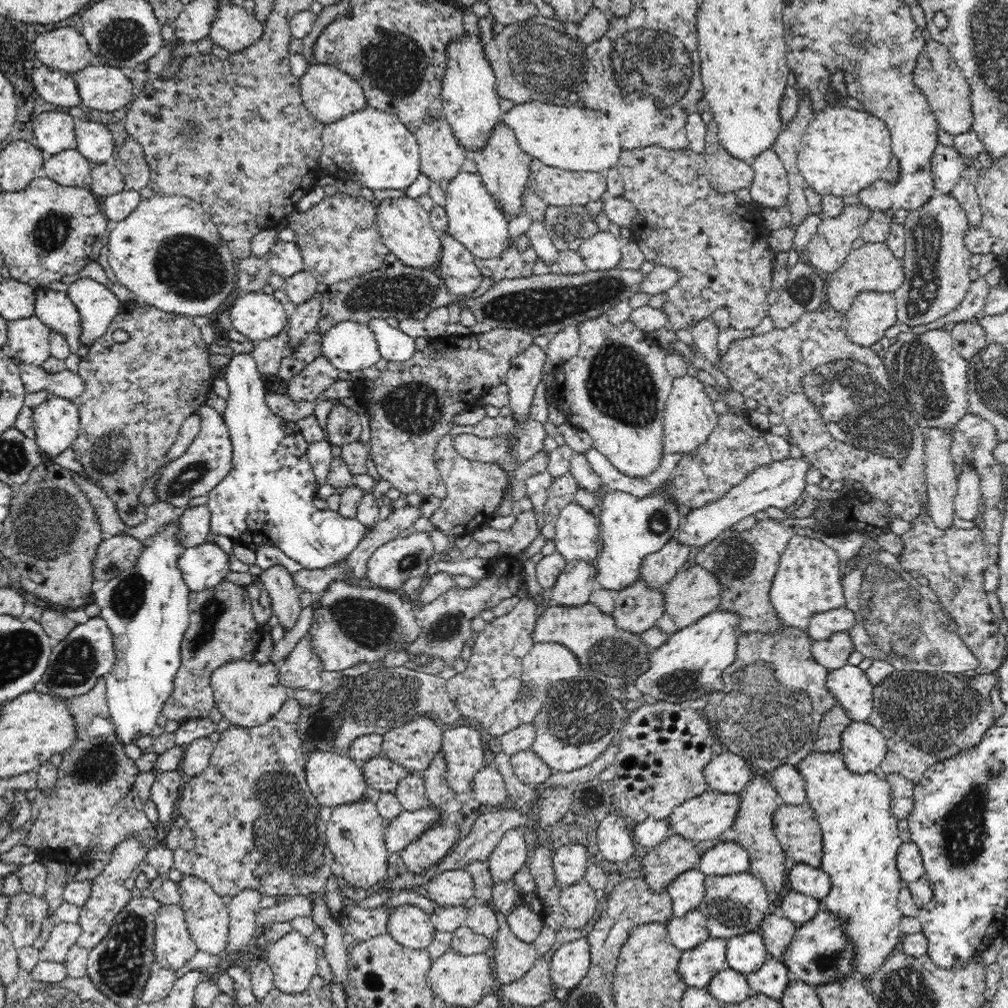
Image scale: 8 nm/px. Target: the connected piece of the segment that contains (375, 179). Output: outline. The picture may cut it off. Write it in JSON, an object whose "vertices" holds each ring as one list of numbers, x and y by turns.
{"vertices":[[372,107,357,110,336,122,325,124,322,141,322,173,358,183,360,187,373,192,377,190,406,191,408,186,411,186,418,179,418,176,421,176,420,152,415,133,408,130,408,126,400,120,396,113]]}

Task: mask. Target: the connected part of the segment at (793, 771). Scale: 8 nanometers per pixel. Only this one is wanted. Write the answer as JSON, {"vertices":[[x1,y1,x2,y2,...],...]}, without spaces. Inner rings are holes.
{"vertices":[[781,765,769,772,767,778,776,789,781,804,796,806,807,801,806,781,796,766]]}

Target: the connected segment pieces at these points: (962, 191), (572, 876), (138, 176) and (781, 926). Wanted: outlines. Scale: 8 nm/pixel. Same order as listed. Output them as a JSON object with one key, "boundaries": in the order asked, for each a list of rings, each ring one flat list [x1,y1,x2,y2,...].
{"boundaries":[[[969,165,959,184,953,189,952,194,957,199,958,205,967,215,969,227,980,227,983,222,983,211,980,197,977,193,977,172]],[[582,842,560,844,554,850,552,866,554,875,560,882,573,885,585,878,588,864,588,846]],[[131,137,126,138,126,142,120,150,119,169,123,175,124,190,140,191,147,188,150,181,150,168,146,163,142,148]],[[779,912,768,914,767,918,759,926,758,931,764,937,764,944,774,959,784,961,786,950,796,934,800,924,791,922]]]}

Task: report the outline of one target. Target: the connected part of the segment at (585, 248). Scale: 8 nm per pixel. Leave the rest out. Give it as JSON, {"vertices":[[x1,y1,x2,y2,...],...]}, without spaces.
{"vertices":[[599,231,594,236,588,237,588,240,584,240,578,251,582,253,582,257,584,257,590,270,606,271,616,268,620,264,623,243,609,231]]}

